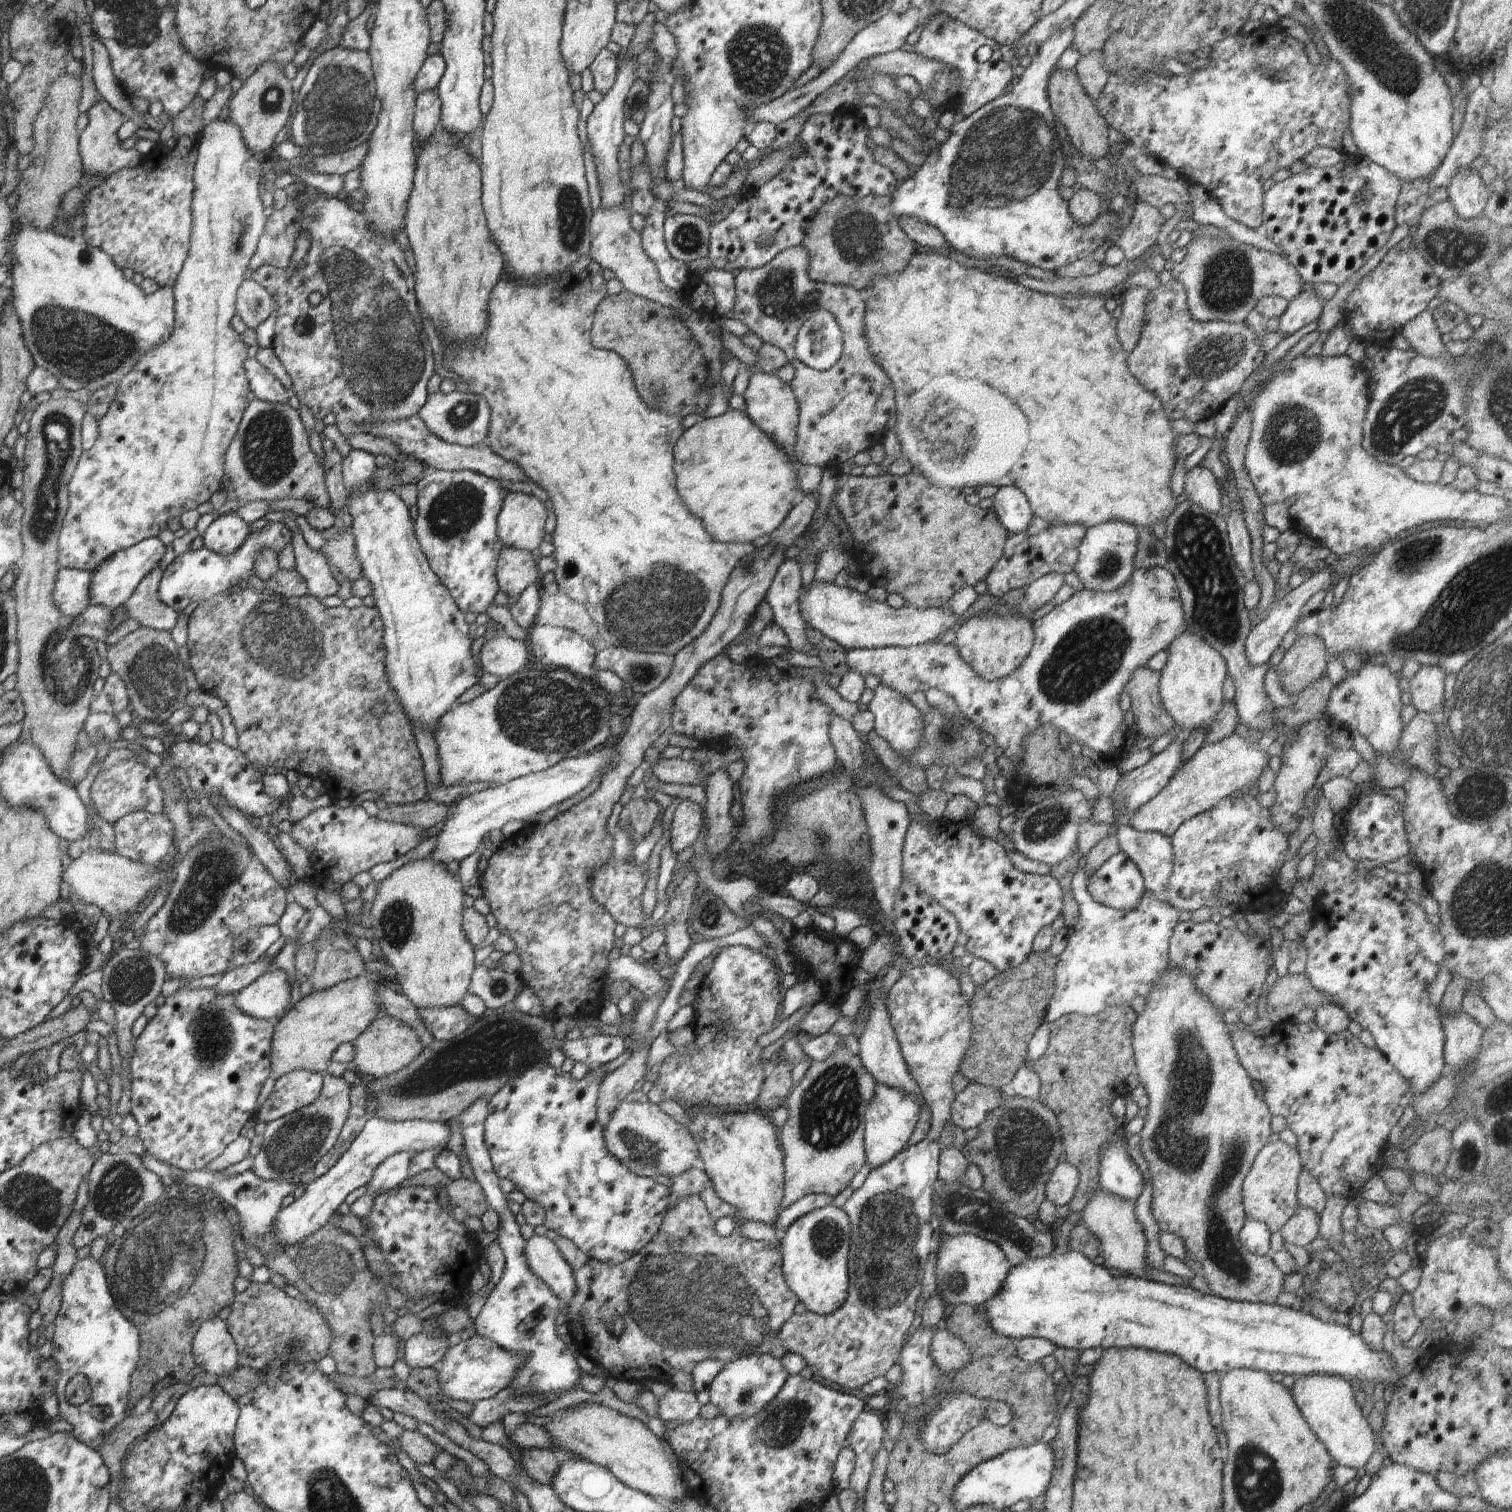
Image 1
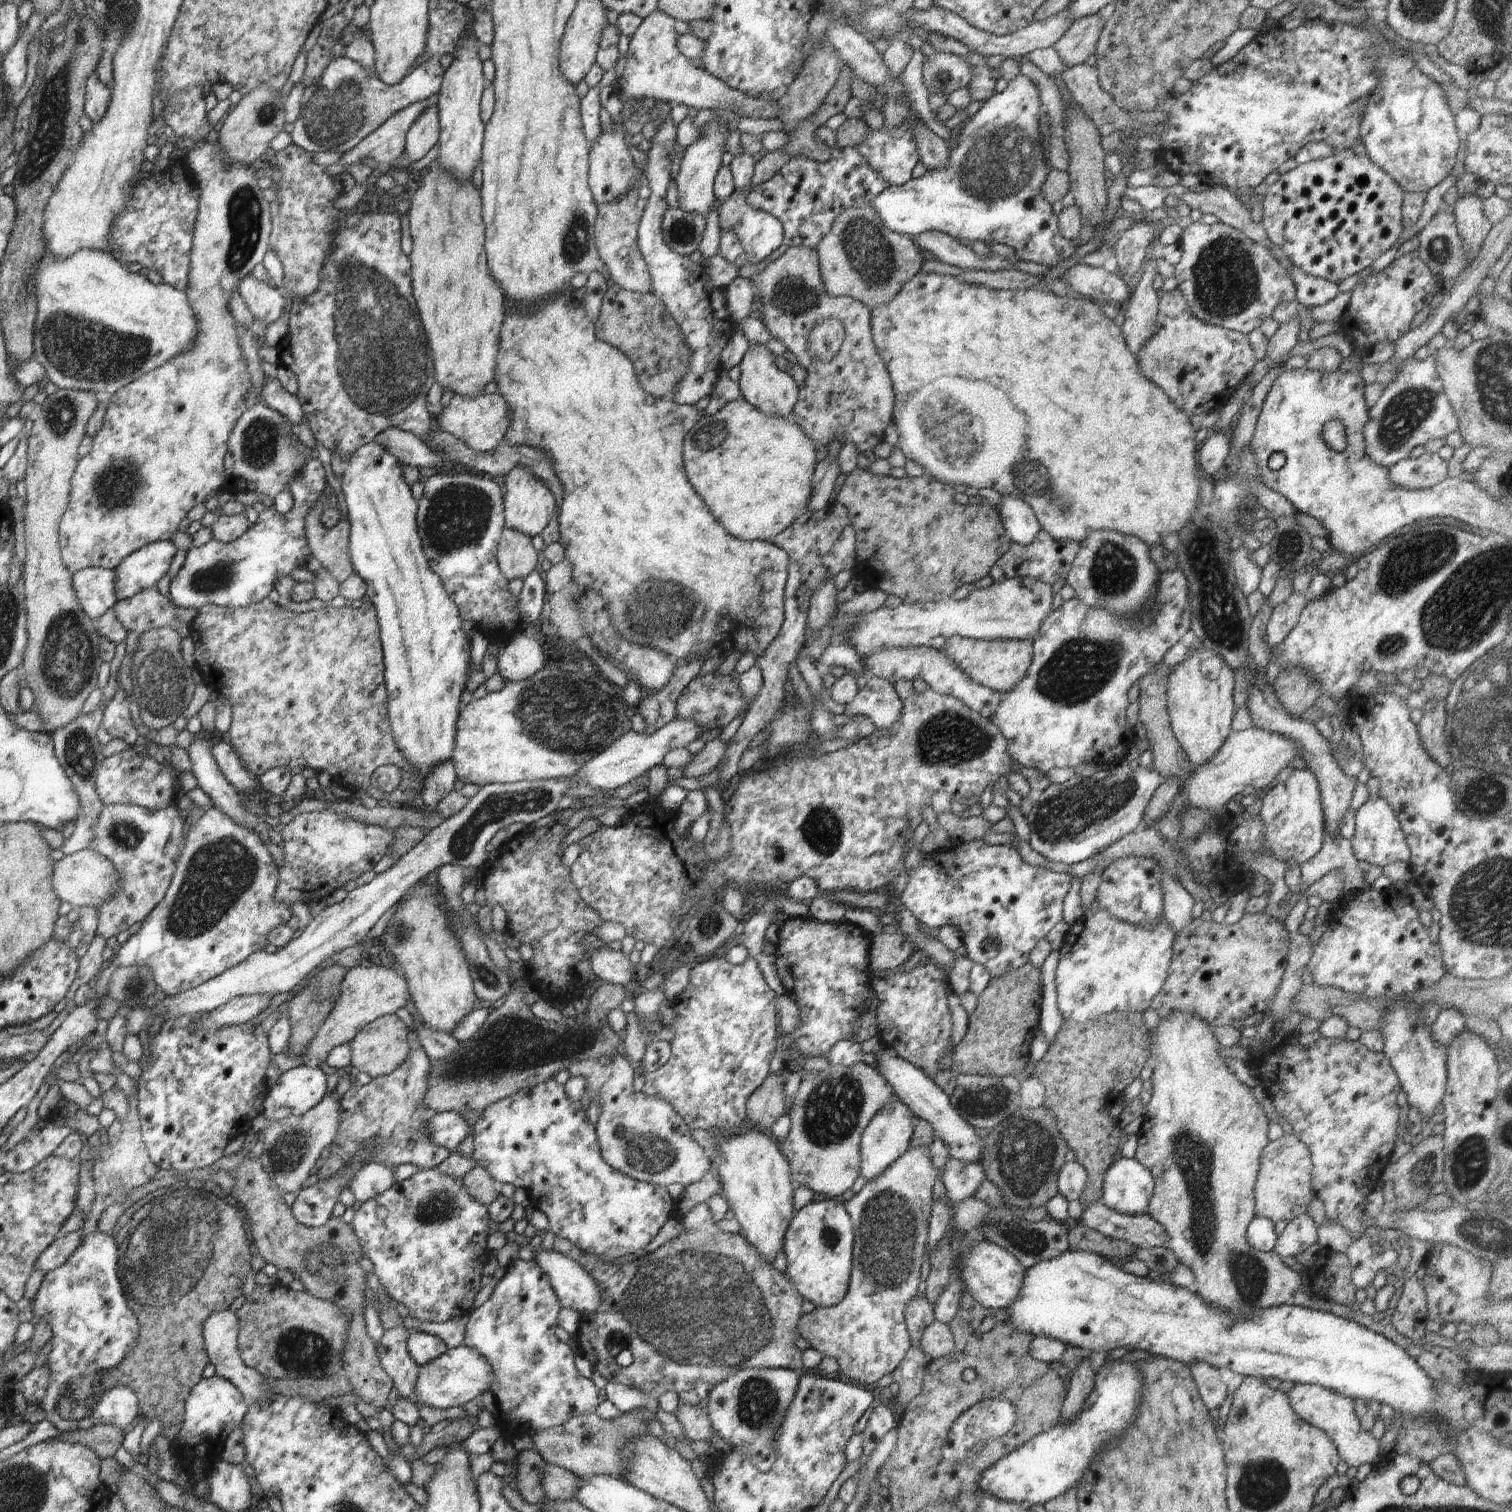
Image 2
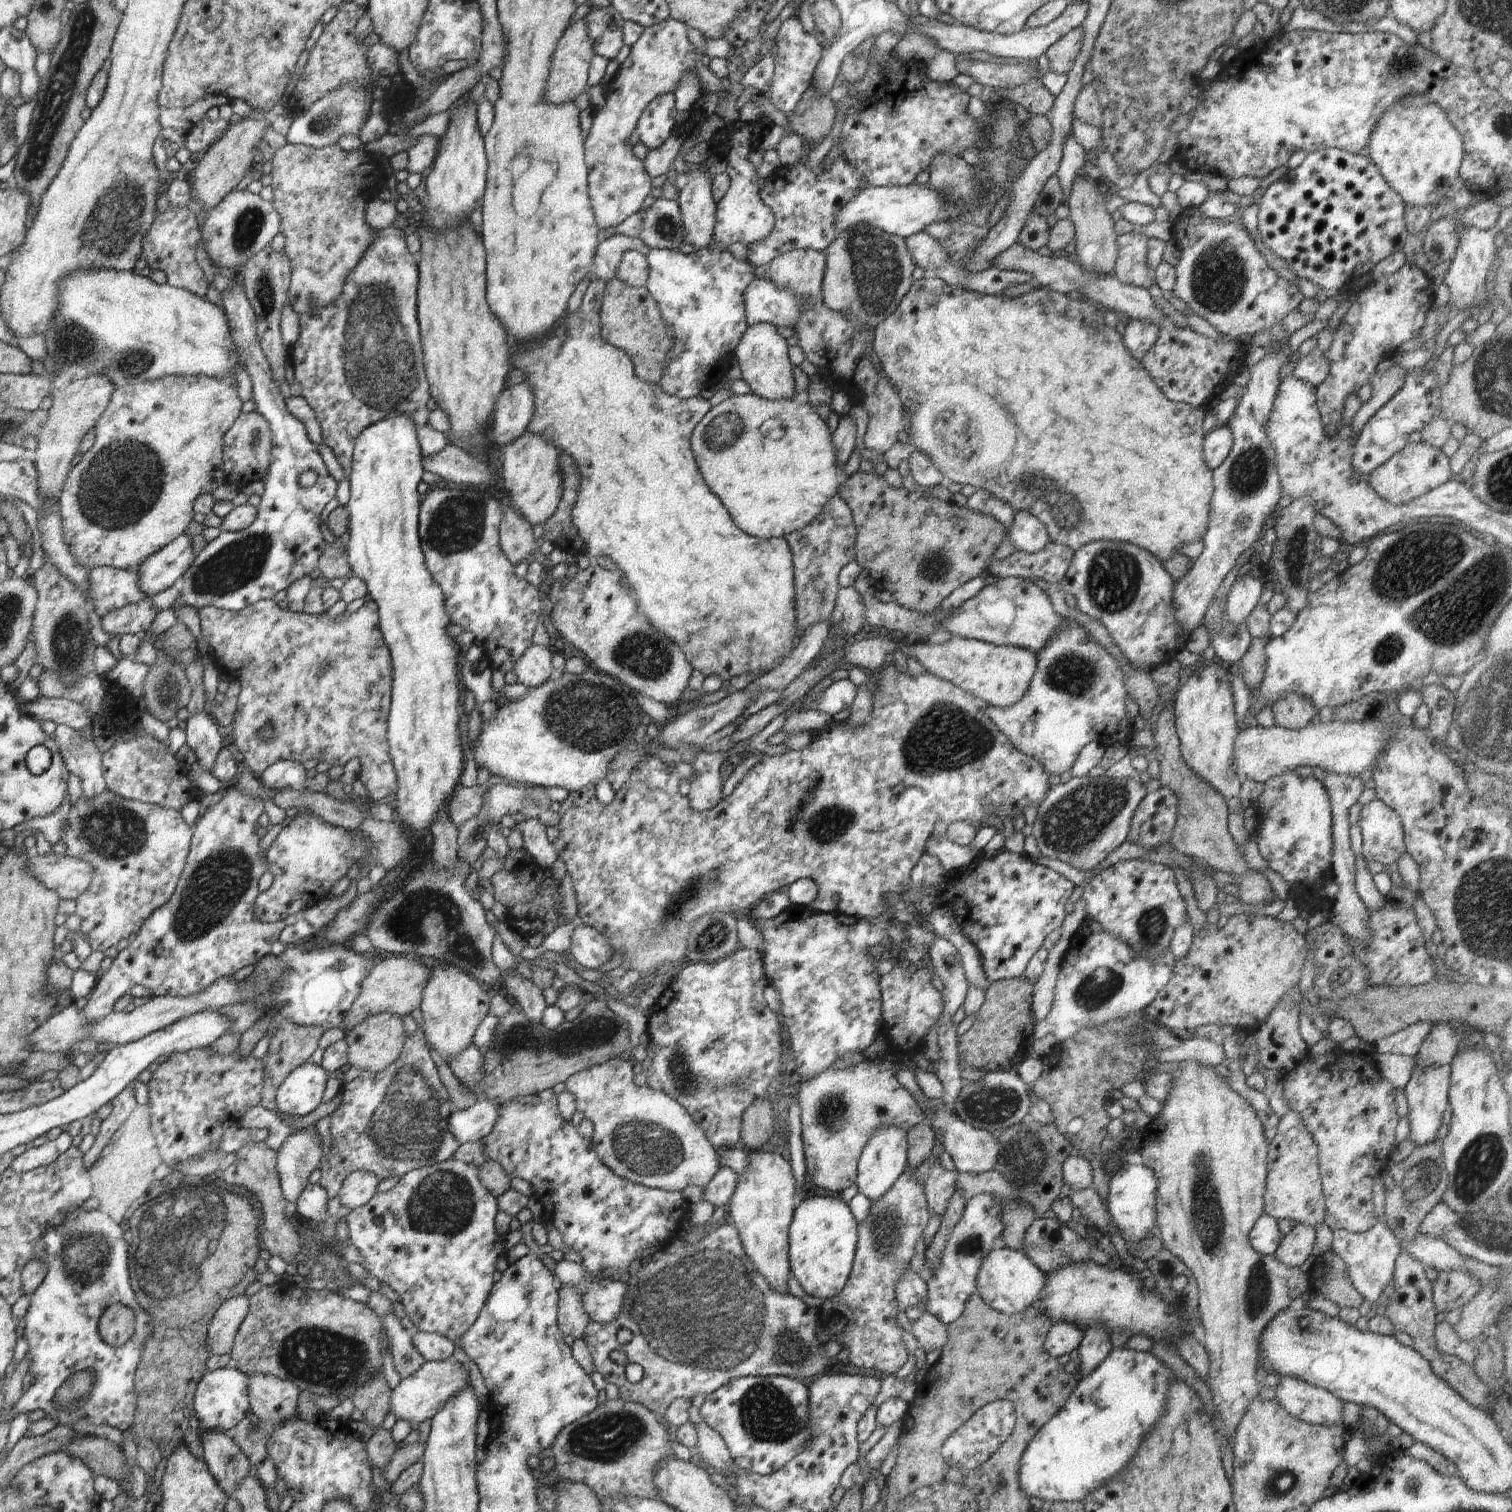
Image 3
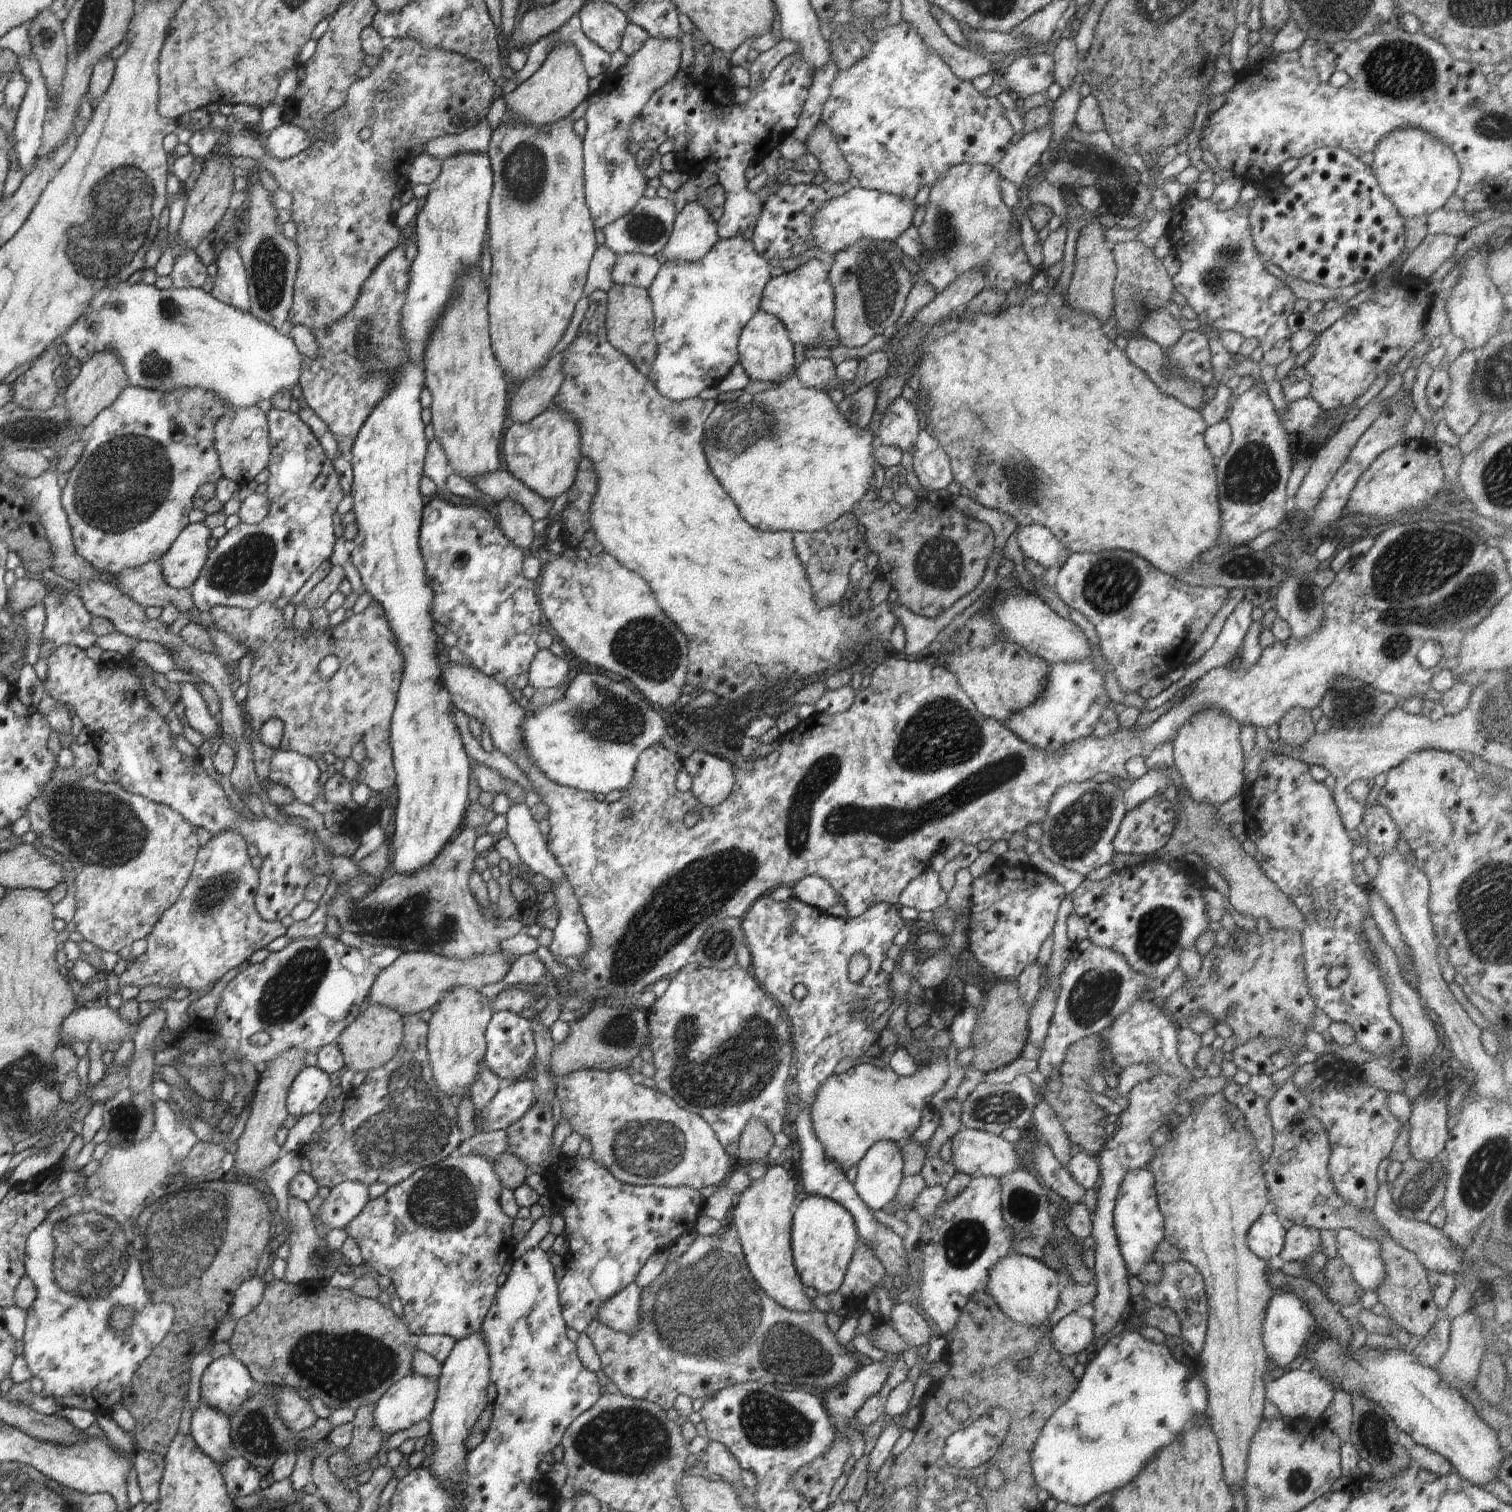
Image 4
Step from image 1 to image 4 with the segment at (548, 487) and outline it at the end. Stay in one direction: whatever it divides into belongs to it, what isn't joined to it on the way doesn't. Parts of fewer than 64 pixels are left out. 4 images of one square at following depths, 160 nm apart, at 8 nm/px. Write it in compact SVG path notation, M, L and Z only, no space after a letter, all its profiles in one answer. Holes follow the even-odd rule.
M602 291L593 292L589 297L589 306L580 324L577 335L573 341L563 350L561 368L564 373L563 383L554 395L552 404L558 406L568 417L575 419L579 426L579 439L582 456L586 457L593 466L593 472L597 480L596 494L592 497L589 506L589 525L594 531L596 540L603 546L604 552L611 554L624 568L638 573L651 588L658 606L664 614L676 624L686 637L689 665L685 676L685 682L694 688L704 688L720 696L722 701L732 703L742 697L750 696L756 692L764 692L772 688L775 682L782 684L791 676L812 676L834 671L834 664L838 657L854 650L854 646L864 644L871 638L889 640L890 634L896 626L897 616L887 602L876 606L868 601L858 608L851 607L846 603L843 610L838 606L819 607L813 599L811 584L808 582L803 564L796 554L793 536L790 531L762 531L746 524L734 502L728 498L726 490L718 484L718 480L712 476L710 466L706 464L707 458L703 447L703 426L714 407L716 399L700 399L692 397L681 401L663 397L652 381L636 370L632 361L616 350L607 339L607 324L605 314L607 311L608 294Z

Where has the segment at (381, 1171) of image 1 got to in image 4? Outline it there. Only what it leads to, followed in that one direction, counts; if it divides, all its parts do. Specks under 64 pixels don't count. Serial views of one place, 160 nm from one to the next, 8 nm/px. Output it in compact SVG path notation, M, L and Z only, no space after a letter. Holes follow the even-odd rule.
M344 1181L330 1189L329 1196L323 1200L320 1218L326 1228L342 1229L362 1212L370 1200L369 1190L360 1181Z

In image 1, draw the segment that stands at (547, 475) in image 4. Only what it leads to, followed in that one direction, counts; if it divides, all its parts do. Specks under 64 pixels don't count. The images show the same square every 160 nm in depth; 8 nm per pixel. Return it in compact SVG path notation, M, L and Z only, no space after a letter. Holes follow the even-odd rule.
M508 491L497 520L502 545L532 553L545 537L546 520L546 503L531 494Z

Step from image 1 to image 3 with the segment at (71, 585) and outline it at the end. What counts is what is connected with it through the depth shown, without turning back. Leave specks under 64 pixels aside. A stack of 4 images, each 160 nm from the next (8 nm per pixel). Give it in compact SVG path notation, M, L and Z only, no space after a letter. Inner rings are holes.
M98 567L90 569L88 574L88 602L92 602L94 611L100 616L130 604L138 604L147 597L140 590L136 569L116 569Z

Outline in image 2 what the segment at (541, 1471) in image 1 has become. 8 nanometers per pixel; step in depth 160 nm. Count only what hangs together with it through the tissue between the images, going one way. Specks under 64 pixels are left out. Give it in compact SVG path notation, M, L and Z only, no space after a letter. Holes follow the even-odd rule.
M548 1464L546 1470L542 1472L542 1489L550 1501L568 1502L576 1500L576 1488L578 1488L578 1478L564 1468Z

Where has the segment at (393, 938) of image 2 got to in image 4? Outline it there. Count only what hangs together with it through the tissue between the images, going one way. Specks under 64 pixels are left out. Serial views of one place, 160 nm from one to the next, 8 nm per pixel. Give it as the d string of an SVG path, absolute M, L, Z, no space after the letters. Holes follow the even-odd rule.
M472 987L451 988L437 1002L436 1010L428 1023L427 1049L430 1066L438 1088L451 1100L461 1101L469 1094L485 1057L485 1032L493 1015L492 998Z

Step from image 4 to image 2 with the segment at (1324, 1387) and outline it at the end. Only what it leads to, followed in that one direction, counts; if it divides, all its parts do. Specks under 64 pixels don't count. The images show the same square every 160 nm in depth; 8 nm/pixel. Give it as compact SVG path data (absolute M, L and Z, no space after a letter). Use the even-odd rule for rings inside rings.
M1296 1384L1287 1393L1290 1408L1301 1420L1311 1426L1324 1430L1336 1448L1342 1462L1348 1467L1359 1469L1362 1464L1374 1465L1380 1454L1380 1442L1361 1428L1354 1412L1354 1402L1348 1396L1342 1396L1338 1392L1332 1392L1322 1386L1310 1384Z

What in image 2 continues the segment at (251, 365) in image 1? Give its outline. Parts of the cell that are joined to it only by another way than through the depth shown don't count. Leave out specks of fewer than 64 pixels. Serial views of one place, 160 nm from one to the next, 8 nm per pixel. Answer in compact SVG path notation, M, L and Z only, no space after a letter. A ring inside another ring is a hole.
M266 375L264 386L262 386L263 404L268 408L282 414L296 429L304 420L304 410L302 404L295 395L287 392L286 388L280 383L279 378L272 378Z

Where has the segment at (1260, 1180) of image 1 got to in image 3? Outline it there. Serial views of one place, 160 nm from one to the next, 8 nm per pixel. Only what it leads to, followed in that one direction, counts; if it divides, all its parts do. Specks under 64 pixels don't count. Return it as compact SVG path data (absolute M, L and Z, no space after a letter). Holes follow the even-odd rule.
M1288 1110L1279 1118L1276 1136L1268 1145L1266 1163L1268 1178L1264 1192L1264 1213L1276 1221L1294 1220L1312 1228L1325 1224L1326 1204L1320 1181L1318 1148L1312 1132L1308 1131L1298 1112Z

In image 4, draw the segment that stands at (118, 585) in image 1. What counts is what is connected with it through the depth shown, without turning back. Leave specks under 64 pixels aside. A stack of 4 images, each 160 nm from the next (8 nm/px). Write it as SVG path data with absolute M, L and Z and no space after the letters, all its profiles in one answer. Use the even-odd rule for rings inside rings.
M204 522L190 523L159 558L164 580L173 589L190 590L206 562L210 537L211 530Z

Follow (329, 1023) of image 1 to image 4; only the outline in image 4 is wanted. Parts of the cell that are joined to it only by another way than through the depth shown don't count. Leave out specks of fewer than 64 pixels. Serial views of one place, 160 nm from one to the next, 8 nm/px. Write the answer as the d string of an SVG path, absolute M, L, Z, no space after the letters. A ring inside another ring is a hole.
M427 950L402 953L388 968L383 968L376 977L369 990L369 1006L390 1007L402 1016L416 1015L434 1006L446 992L451 991L451 988L462 985L481 992L483 986L502 980L509 968L510 964L502 950L467 961L444 958L429 953Z

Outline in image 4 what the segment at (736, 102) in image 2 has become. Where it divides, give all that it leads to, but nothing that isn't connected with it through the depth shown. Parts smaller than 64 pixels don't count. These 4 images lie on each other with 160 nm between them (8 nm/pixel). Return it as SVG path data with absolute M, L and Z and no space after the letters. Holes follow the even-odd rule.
M650 37L641 45L638 52L628 57L623 67L607 76L599 89L588 95L588 108L586 108L585 114L587 129L583 138L585 199L588 210L592 215L592 222L598 230L603 230L605 226L612 224L617 218L629 213L638 204L638 201L644 197L648 179L638 169L635 156L628 151L629 126L650 100L652 93L675 78L679 68L681 52L682 43L679 38L661 39L660 37Z

